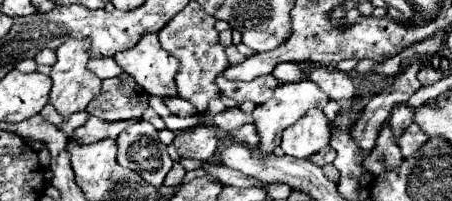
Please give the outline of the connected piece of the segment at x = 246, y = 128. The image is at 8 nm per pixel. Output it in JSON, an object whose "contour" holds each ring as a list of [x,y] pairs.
{"contour":[[[243,125],[243,127],[239,127],[239,129],[233,129],[233,131],[229,131],[229,137],[233,139],[233,141],[239,141],[239,143],[243,143],[245,147],[247,145],[259,145],[259,135],[257,135],[257,129],[255,129],[255,125]]]}

